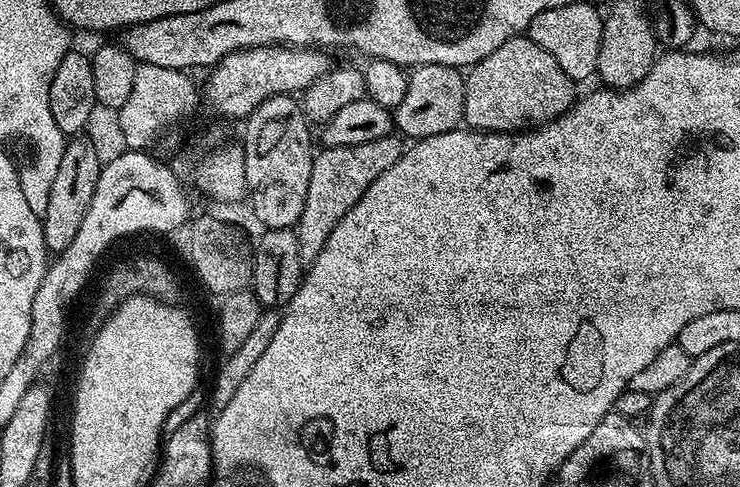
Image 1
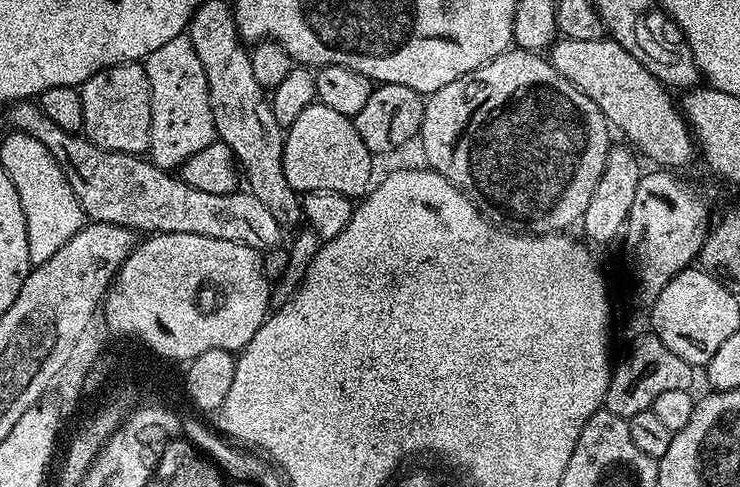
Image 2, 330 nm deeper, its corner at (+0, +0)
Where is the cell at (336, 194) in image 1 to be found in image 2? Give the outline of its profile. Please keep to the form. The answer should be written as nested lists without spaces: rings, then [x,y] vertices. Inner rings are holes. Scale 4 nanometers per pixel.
[[[314,103],[306,106],[298,119],[284,133],[284,153],[278,162],[282,179],[293,193],[334,190],[349,198],[360,198],[369,191],[371,160],[374,153],[362,142],[353,117],[330,110],[330,106]]]

